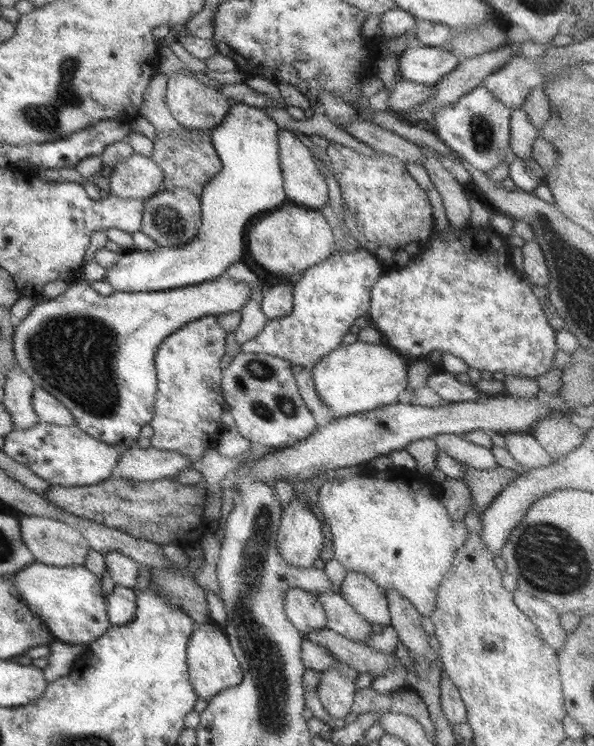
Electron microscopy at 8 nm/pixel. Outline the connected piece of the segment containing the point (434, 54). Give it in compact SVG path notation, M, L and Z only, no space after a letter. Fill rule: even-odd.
M413 44L399 57L399 70L407 81L434 86L459 63L447 47Z

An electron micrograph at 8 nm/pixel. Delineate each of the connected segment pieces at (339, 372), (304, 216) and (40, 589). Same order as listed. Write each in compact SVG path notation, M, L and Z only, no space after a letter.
M356 342L348 346L338 346L330 355L326 355L318 365L312 368L316 390L323 403L333 412L336 419L348 415L360 414L386 405L400 402L399 396L407 390L410 363L388 345Z
M287 203L272 211L264 219L254 224L248 231L247 256L270 273L282 276L289 281L297 278L307 268L332 256L330 246L335 243L332 228L322 213Z
M35 560L10 578L28 608L41 618L44 626L60 642L88 646L111 626L102 582L84 565L55 567Z

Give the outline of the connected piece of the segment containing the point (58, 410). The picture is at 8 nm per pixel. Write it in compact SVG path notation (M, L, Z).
M36 387L32 393L32 404L39 422L66 427L76 424L74 415L55 396L43 388Z

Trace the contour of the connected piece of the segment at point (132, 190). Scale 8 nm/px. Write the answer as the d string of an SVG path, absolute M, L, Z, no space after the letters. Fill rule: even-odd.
M132 153L111 168L110 195L124 199L146 200L164 191L163 170L151 159Z

